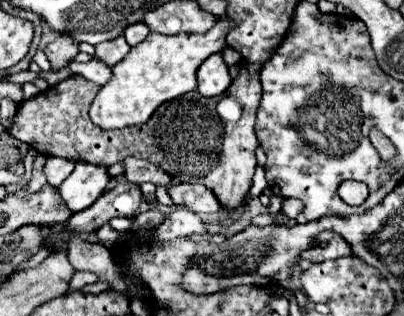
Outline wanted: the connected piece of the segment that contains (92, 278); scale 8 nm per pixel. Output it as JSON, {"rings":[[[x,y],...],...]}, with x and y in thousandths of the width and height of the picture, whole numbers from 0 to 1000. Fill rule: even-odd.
{"rings":[[[193,858],[188,877],[178,877],[178,915],[203,915],[208,902],[228,902],[243,889],[243,870],[233,858]]]}

